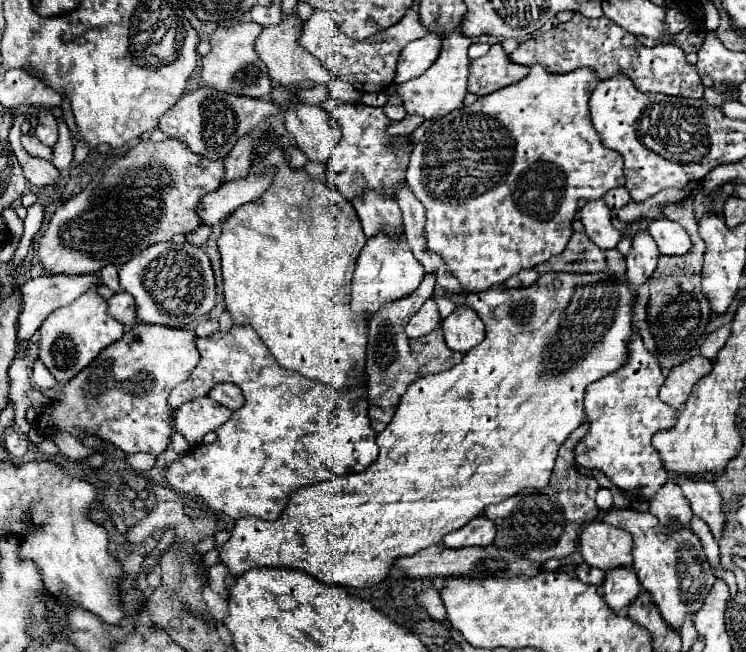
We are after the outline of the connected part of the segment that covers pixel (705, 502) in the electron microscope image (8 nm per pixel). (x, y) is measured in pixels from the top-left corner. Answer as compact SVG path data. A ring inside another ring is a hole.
M670 476L670 478L676 480L678 486L682 488L694 516L702 518L708 524L714 538L720 540L726 528L726 518L722 510L722 496L716 490L716 486L706 480L684 480L684 476Z

